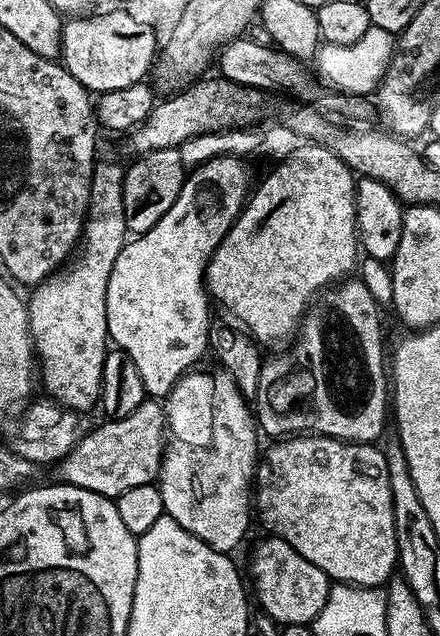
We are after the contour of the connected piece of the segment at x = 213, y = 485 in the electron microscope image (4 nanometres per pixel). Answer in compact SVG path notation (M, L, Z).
M210 371L208 379L216 399L212 443L202 443L200 437L200 445L192 443L192 447L180 455L164 455L158 488L167 516L207 545L230 553L243 539L252 516L250 506L254 501L254 474L258 468L258 425L248 401L240 405L240 409L224 405L224 401L240 401L244 396L238 386L232 389L236 384L233 377L228 380L228 385L220 385L223 375L220 371Z

